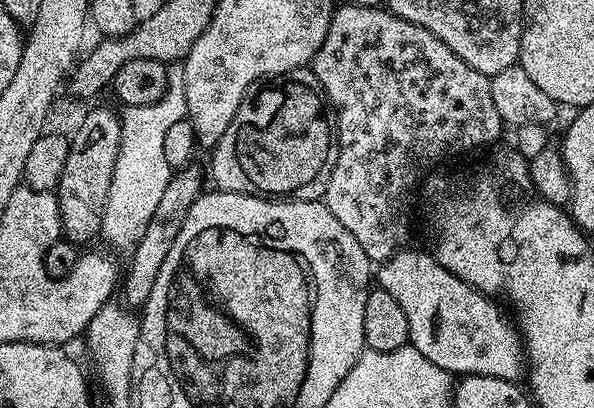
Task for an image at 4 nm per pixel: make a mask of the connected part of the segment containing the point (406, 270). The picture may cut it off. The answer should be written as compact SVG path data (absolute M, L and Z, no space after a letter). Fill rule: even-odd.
M404 248L398 250L391 259L382 263L377 270L378 289L389 292L409 319L410 345L425 356L425 360L433 360L437 368L448 370L453 376L493 376L501 380L515 382L525 374L525 351L522 337L512 319L499 311L494 297L482 294L477 288L465 284L453 272L446 270L434 253L423 250Z

